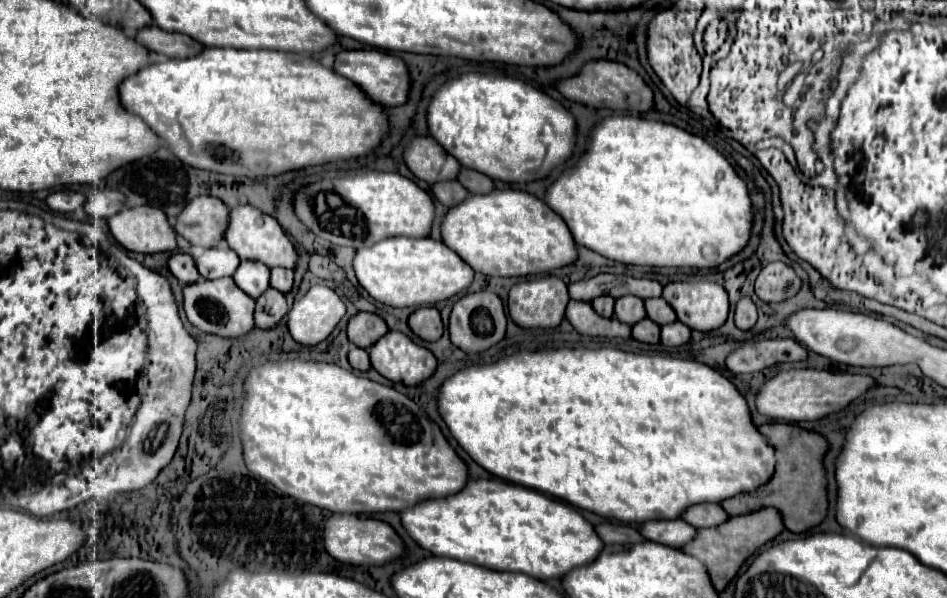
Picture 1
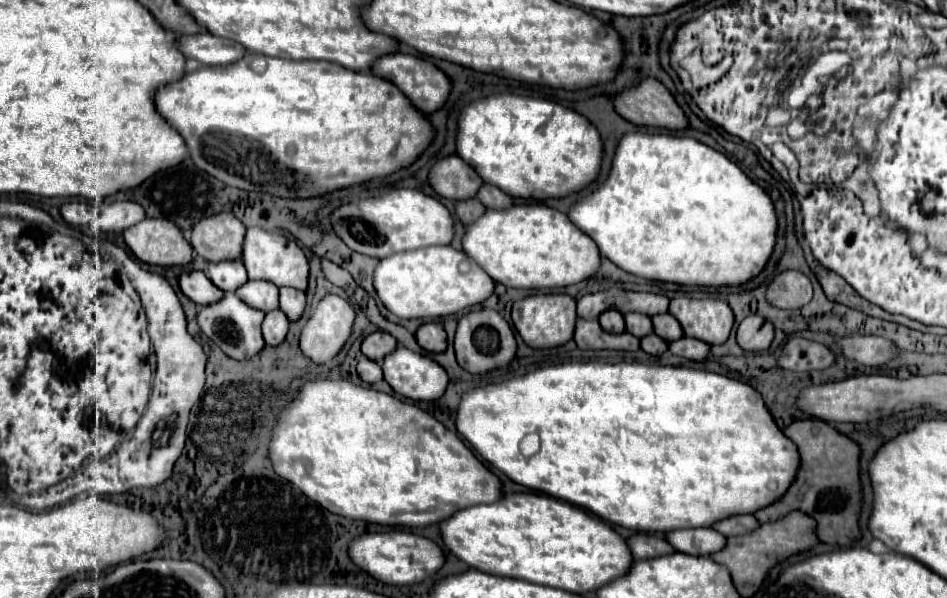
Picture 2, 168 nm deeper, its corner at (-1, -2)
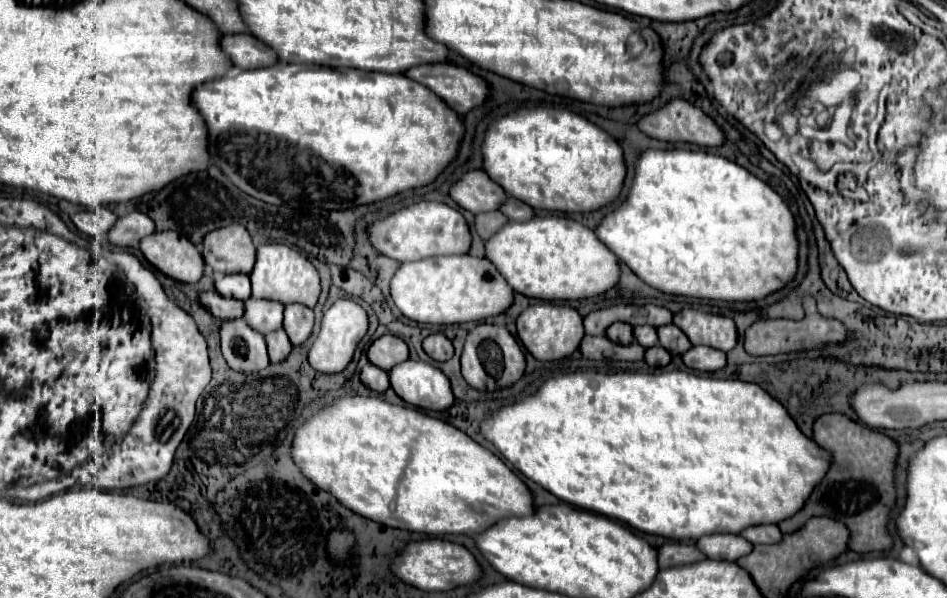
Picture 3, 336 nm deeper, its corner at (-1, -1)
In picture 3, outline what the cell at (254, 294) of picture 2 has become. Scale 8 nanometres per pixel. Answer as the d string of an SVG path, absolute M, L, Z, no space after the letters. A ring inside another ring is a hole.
M251 297L249 301L245 301L245 321L261 335L273 333L283 327L283 305L277 301L263 301Z

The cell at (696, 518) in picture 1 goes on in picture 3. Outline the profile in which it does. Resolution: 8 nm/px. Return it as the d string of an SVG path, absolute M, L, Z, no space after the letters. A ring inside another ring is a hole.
M757 525L757 527L749 527L741 533L747 541L751 541L753 545L775 545L783 541L783 533L779 531L777 525Z

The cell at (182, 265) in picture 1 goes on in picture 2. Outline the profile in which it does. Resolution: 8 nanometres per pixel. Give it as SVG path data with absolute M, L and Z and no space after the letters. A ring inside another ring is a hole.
M203 270L183 272L179 278L179 286L181 286L183 294L199 306L205 302L217 302L217 298L221 298L221 294L223 294L223 290L213 286L213 282L205 276Z

